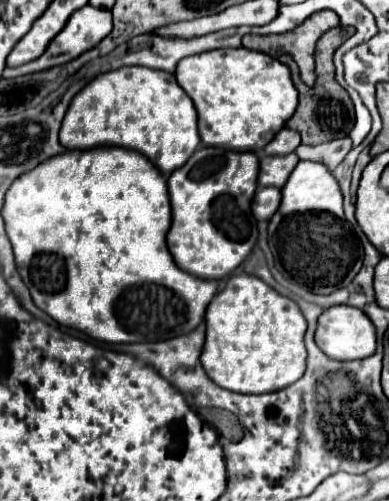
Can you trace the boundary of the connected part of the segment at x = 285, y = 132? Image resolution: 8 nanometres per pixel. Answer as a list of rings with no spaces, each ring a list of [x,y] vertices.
[[[283,128],[281,132],[277,132],[277,136],[263,148],[265,154],[291,154],[297,146],[301,144],[301,138],[299,134],[295,134],[295,130],[289,130],[289,128]]]

